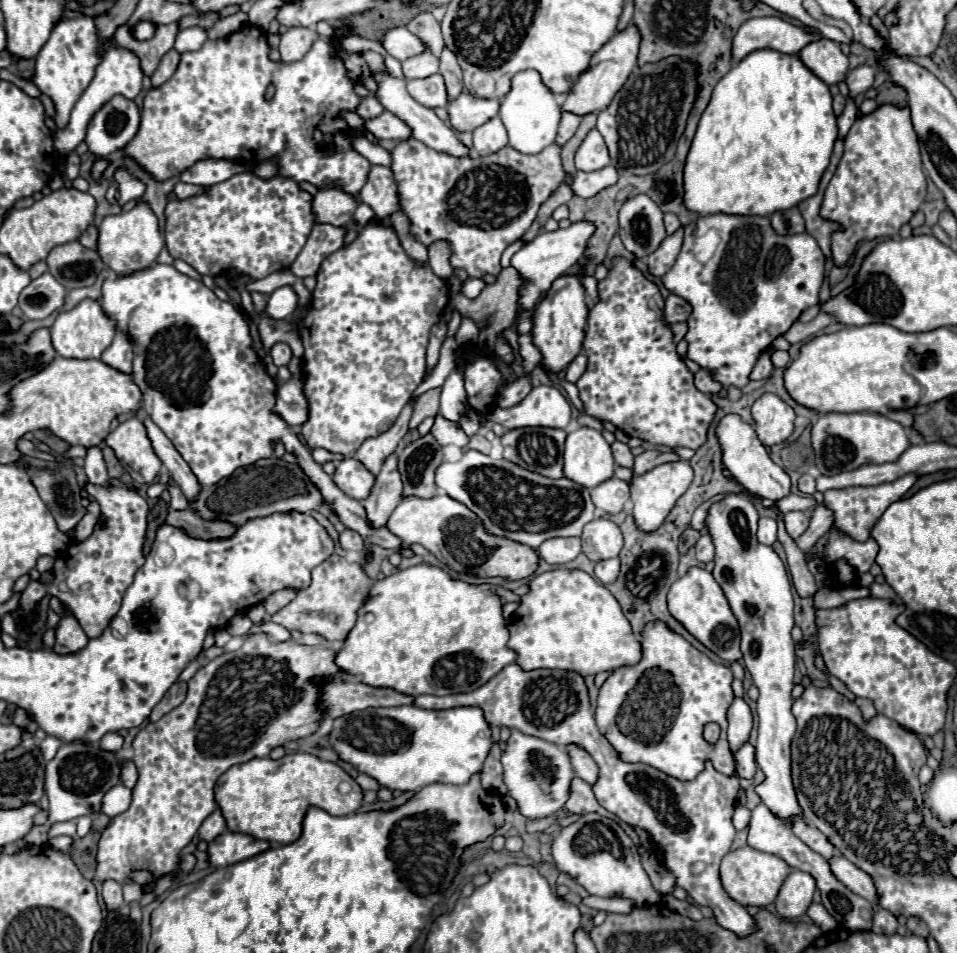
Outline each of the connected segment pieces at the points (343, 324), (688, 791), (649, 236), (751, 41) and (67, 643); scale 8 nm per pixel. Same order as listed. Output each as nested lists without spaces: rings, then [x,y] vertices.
[[[371,222],[367,226],[361,226],[359,232],[357,232],[357,238],[351,244],[339,248],[337,252],[329,254],[321,262],[319,272],[317,272],[317,286],[315,286],[313,298],[311,298],[311,306],[309,306],[309,312],[303,318],[303,324],[299,328],[303,348],[305,348],[305,352],[303,352],[303,394],[305,394],[307,404],[309,404],[309,418],[301,426],[301,436],[303,436],[305,444],[311,450],[313,448],[325,448],[333,454],[343,454],[345,458],[349,458],[357,452],[357,448],[367,438],[379,436],[379,434],[387,432],[393,426],[393,422],[397,420],[401,408],[409,402],[415,388],[421,384],[421,380],[425,376],[425,370],[427,370],[425,368],[425,352],[427,352],[427,344],[429,344],[429,330],[441,320],[441,314],[443,314],[447,304],[449,304],[449,284],[447,284],[447,280],[435,276],[433,270],[429,268],[429,264],[417,264],[415,260],[411,260],[407,256],[407,252],[403,250],[403,246],[397,238],[397,232],[387,224]]]
[[[513,662],[493,676],[489,684],[483,684],[473,692],[451,696],[423,694],[415,698],[415,706],[429,710],[477,706],[483,710],[485,720],[491,726],[517,728],[519,732],[549,740],[559,746],[575,744],[587,750],[599,766],[599,780],[593,786],[597,802],[605,810],[617,814],[623,822],[649,832],[663,852],[665,866],[675,874],[677,886],[685,888],[697,904],[709,906],[723,928],[729,928],[737,936],[747,936],[753,932],[753,918],[741,904],[729,898],[719,878],[719,864],[735,838],[731,816],[739,792],[737,776],[719,774],[713,766],[707,764],[695,780],[681,782],[665,776],[663,772],[657,772],[655,768],[649,768],[647,764],[625,764],[607,738],[597,730],[585,680],[579,672],[573,670],[537,668],[527,672]]]
[[[649,196],[627,200],[619,212],[619,236],[625,248],[639,260],[653,254],[665,240],[663,212]]]
[[[753,18],[747,20],[733,38],[731,58],[739,62],[753,50],[777,50],[783,54],[797,54],[805,44],[817,40],[817,34],[809,34],[783,18]]]
[[[63,604],[65,614],[61,616],[57,628],[55,628],[55,646],[53,650],[59,654],[69,654],[69,652],[77,652],[81,648],[85,648],[85,644],[89,642],[87,634],[83,632],[83,628],[79,626],[77,618],[71,614],[71,610]]]

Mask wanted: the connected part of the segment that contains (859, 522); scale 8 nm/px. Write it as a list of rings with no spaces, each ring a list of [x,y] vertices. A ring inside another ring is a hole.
[[[903,476],[901,480],[889,482],[889,484],[879,484],[879,486],[869,486],[869,488],[843,488],[843,490],[833,490],[825,492],[823,504],[833,512],[833,528],[841,530],[845,536],[865,542],[871,534],[873,524],[879,520],[879,516],[885,512],[885,508],[893,502],[897,502],[913,484],[917,476]]]

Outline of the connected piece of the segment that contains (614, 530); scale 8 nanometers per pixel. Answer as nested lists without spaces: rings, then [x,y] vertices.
[[[605,518],[589,522],[583,528],[581,542],[583,542],[583,554],[593,562],[615,558],[623,548],[623,536],[619,526]]]

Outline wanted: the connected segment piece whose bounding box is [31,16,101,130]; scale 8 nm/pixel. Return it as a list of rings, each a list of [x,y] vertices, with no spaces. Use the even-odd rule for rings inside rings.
[[[79,16],[71,20],[63,18],[61,22],[57,22],[47,44],[37,54],[35,74],[31,76],[31,82],[55,102],[57,114],[53,122],[59,130],[67,126],[73,104],[79,100],[79,96],[95,76],[95,68],[101,62],[101,56],[97,54],[97,46],[99,46],[99,38],[95,32],[93,18],[87,18],[87,16]]]

